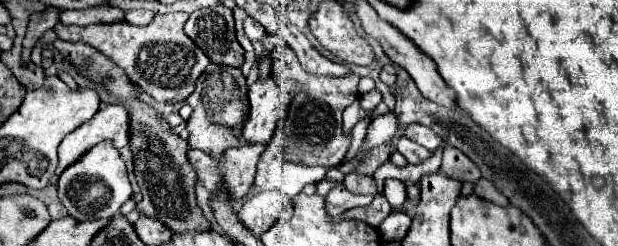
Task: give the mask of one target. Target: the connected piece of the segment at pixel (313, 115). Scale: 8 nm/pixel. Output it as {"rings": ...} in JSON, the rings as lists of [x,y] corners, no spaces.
{"rings":[[[279,45],[271,51],[273,55],[273,77],[275,81],[283,83],[289,79],[295,79],[301,87],[301,91],[291,99],[291,107],[287,117],[283,117],[281,125],[283,131],[289,139],[287,145],[287,159],[303,165],[321,165],[321,167],[331,167],[337,165],[349,145],[351,145],[351,135],[343,135],[341,129],[341,113],[347,105],[351,105],[357,99],[357,83],[359,75],[351,73],[349,77],[317,77],[307,73],[297,55],[289,45]]]}

